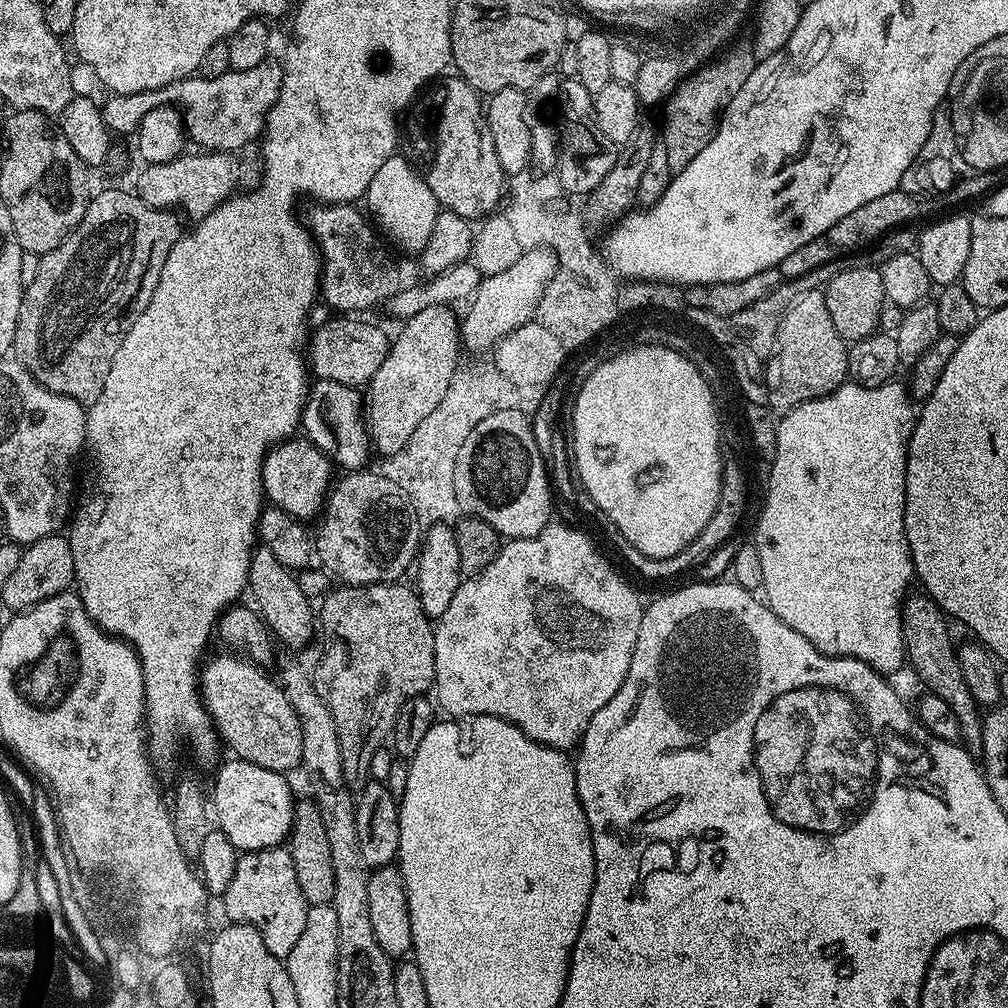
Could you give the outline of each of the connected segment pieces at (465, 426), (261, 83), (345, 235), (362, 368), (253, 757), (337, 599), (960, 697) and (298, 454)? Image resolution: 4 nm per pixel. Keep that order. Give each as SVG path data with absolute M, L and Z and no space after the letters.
M445 395L437 409L414 430L398 455L381 459L382 464L378 466L380 474L407 494L420 520L427 525L444 523L452 526L462 515L457 495L454 494L454 465L463 443L477 424L475 416L458 410L448 402L448 395Z
M269 58L258 62L258 66L252 67L250 70L238 70L237 72L228 71L226 74L218 74L218 78L206 79L205 76L193 74L179 80L173 84L167 84L165 88L158 90L146 90L138 94L130 94L129 96L109 95L108 101L103 101L102 111L104 121L108 127L108 131L113 134L119 132L135 133L143 120L148 119L155 113L155 108L160 108L163 104L173 104L174 107L180 108L178 113L179 119L183 121L184 130L189 141L192 140L197 144L197 149L203 150L205 153L210 152L230 152L239 153L239 148L247 146L251 140L259 141L262 133L265 131L268 123L268 112L274 106L274 102L278 98L278 94L282 90L282 78L284 70L279 59Z
M321 203L306 216L307 227L320 250L323 303L340 314L364 314L367 308L387 305L402 287L400 272L388 257L389 249L374 231L369 217L361 209L360 212L352 204Z
M331 318L311 333L306 363L313 377L360 390L372 381L374 374L378 374L378 366L386 362L389 347L390 336L378 325L367 324L364 318Z
M239 654L216 656L212 661L205 663L198 672L200 694L204 701L204 709L208 711L208 718L221 741L228 743L233 757L243 763L262 766L265 772L288 774L291 768L301 767L304 755L302 754L302 726L298 722L298 714L294 714L294 706L286 698L283 688L275 679L267 676L265 669L251 660L244 659Z
M404 582L394 584L367 584L358 586L350 584L347 586L336 586L336 589L325 598L321 604L318 604L318 624L328 635L328 645L324 648L324 657L320 660L316 672L311 673L312 684L318 690L318 698L326 702L330 710L330 718L334 718L334 730L338 730L338 746L342 746L342 774L346 778L349 788L359 790L368 783L370 777L370 758L374 758L374 750L385 747L386 741L391 737L392 727L402 710L402 706L410 698L423 696L433 687L436 671L434 670L434 624L433 621L422 610L420 595L416 593L415 587L404 585Z
M909 594L900 606L902 618L902 638L907 663L912 664L916 676L925 684L927 691L942 698L954 712L958 720L963 743L968 746L979 745L982 738L982 712L976 700L970 694L970 686L966 686L966 678L962 678L962 666L958 666L956 657L957 645L952 644L952 632L948 629L949 617L938 607L927 594Z
M289 438L268 451L262 466L262 482L267 503L286 510L301 522L315 521L324 511L324 501L334 483L334 465L328 455L318 450L307 438Z

